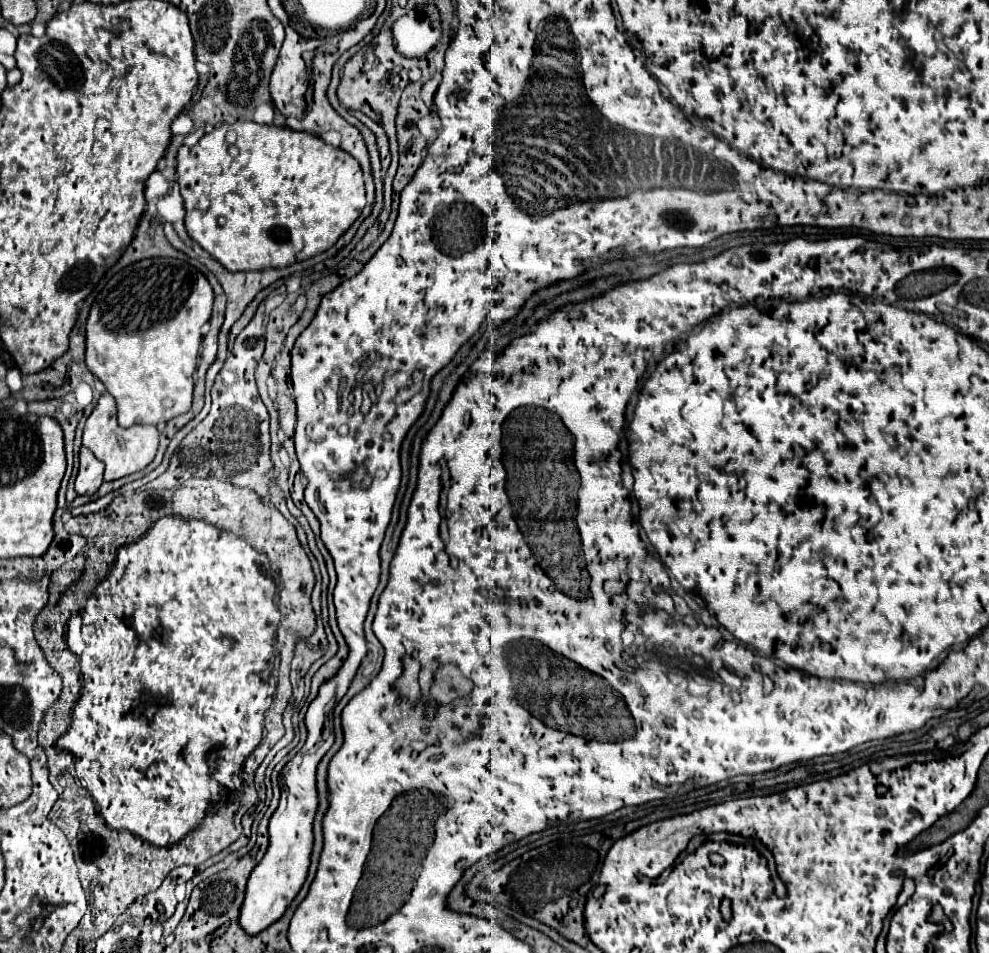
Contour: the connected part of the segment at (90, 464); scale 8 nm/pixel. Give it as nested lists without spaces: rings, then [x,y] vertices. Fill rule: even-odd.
[[[80,448],[80,470],[78,470],[78,476],[76,476],[76,492],[82,496],[82,494],[88,494],[92,496],[100,484],[102,484],[102,472],[104,472],[104,464],[92,456],[92,452],[88,448]]]

